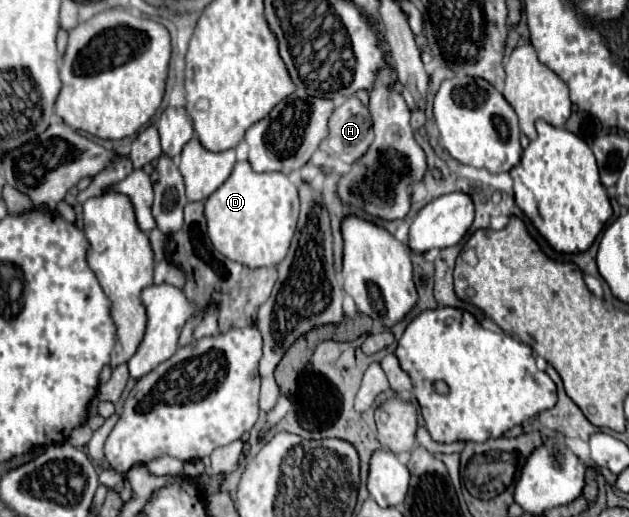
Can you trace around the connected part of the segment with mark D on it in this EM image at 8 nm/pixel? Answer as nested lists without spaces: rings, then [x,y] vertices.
[[[239,161],[229,179],[205,201],[205,217],[213,247],[227,259],[257,267],[275,267],[287,255],[299,215],[297,187],[285,173],[255,173],[249,161]]]

